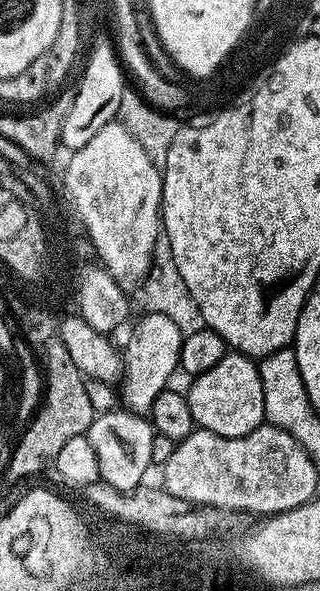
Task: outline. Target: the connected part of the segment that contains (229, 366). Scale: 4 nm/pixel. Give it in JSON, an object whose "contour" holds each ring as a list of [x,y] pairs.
{"contour":[[[230,351],[219,366],[211,366],[207,374],[192,377],[190,384],[193,385],[187,388],[187,395],[196,427],[211,430],[223,438],[239,438],[266,423],[261,369],[256,359]]]}

